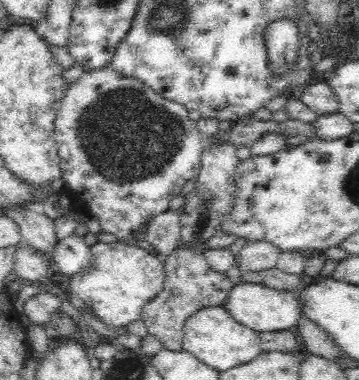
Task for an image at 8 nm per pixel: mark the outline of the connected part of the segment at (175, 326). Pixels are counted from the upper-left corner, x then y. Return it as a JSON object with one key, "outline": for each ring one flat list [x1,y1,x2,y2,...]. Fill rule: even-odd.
{"outline":[[217,232,207,239,207,243,203,243,203,247,198,247,198,243,179,242,174,251,162,259,165,272,163,289,143,306,140,319,145,323,148,333,156,337,165,349,172,352,183,350,184,323,189,317,197,313,197,310,209,306,221,306,227,299,229,291,235,284,227,278,225,272,215,272,208,266,205,253,210,247,227,247,233,241,235,236]]}

